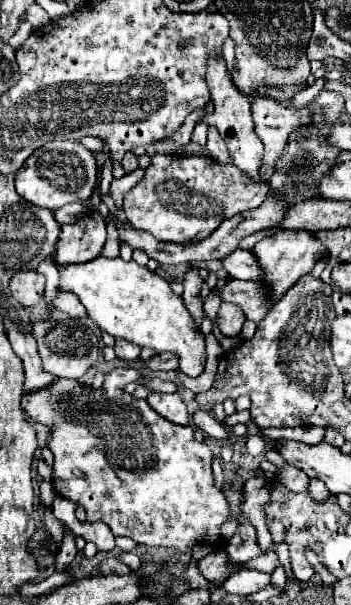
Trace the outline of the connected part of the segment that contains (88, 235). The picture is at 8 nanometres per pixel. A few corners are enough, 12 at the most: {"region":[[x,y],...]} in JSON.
{"region":[[105,145],[95,153],[99,175],[89,201],[89,217],[61,227],[55,261],[91,261],[105,245],[99,215],[99,181],[109,159]]}

